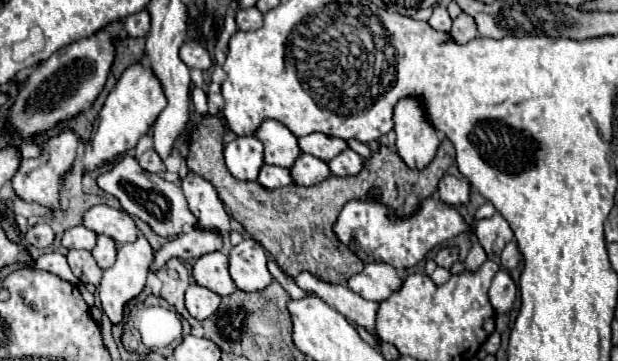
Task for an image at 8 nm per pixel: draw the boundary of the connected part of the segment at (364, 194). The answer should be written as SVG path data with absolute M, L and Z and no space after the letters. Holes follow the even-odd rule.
M217 115L201 117L201 121L189 133L189 147L185 155L189 171L205 177L211 185L215 185L229 215L243 225L251 239L259 241L265 247L265 251L273 257L273 261L287 277L295 279L299 273L309 271L317 279L333 285L345 285L349 277L363 271L365 267L365 261L361 261L347 245L343 245L333 231L339 211L349 201L375 199L383 203L395 217L409 219L421 209L425 199L437 193L441 177L455 163L455 149L447 139L441 141L435 159L423 171L411 171L403 163L403 159L399 159L399 155L391 153L389 147L381 147L377 153L371 155L371 159L365 161L365 167L359 175L331 175L331 179L323 181L321 185L303 187L291 183L287 187L269 191L257 181L239 181L227 171L223 159L223 133L225 127ZM377 183L383 183L383 187L379 187Z

